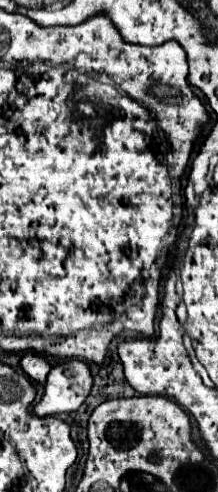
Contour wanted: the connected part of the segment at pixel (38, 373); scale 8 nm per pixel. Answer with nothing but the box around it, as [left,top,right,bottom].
[20,353,50,383]

